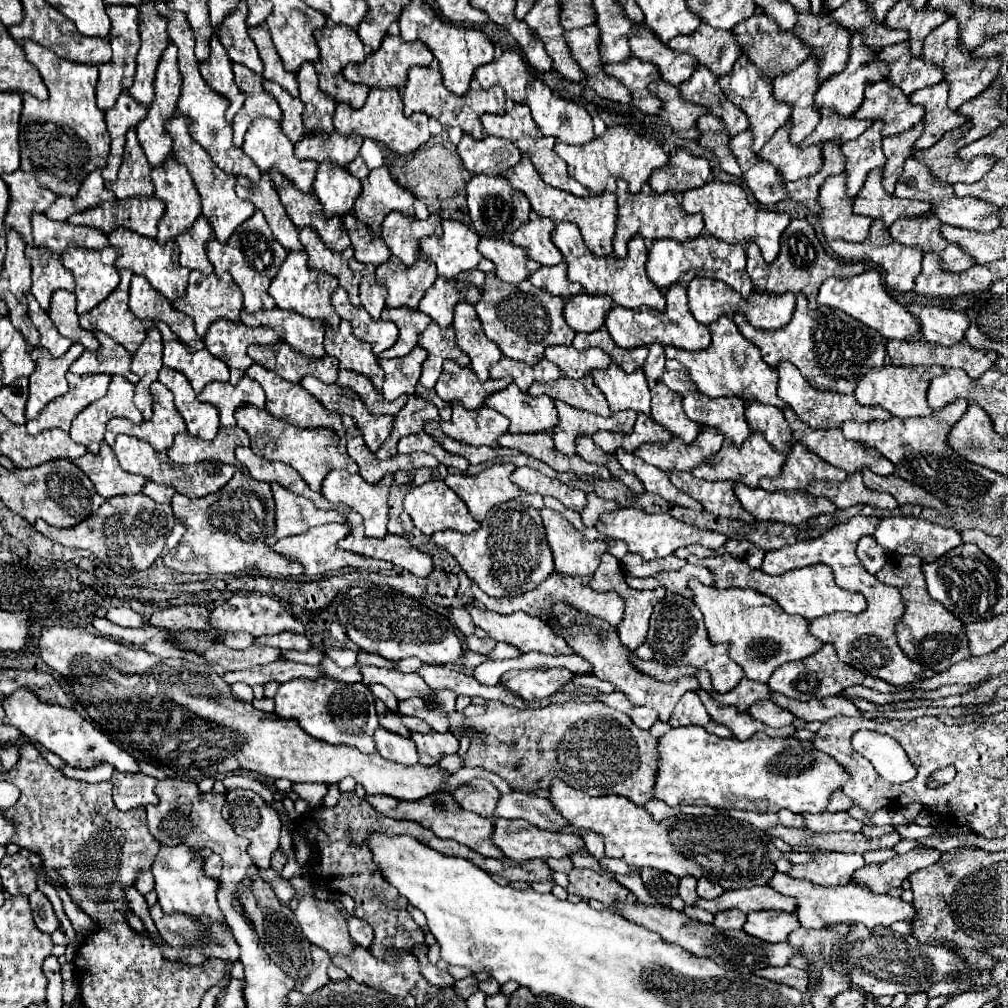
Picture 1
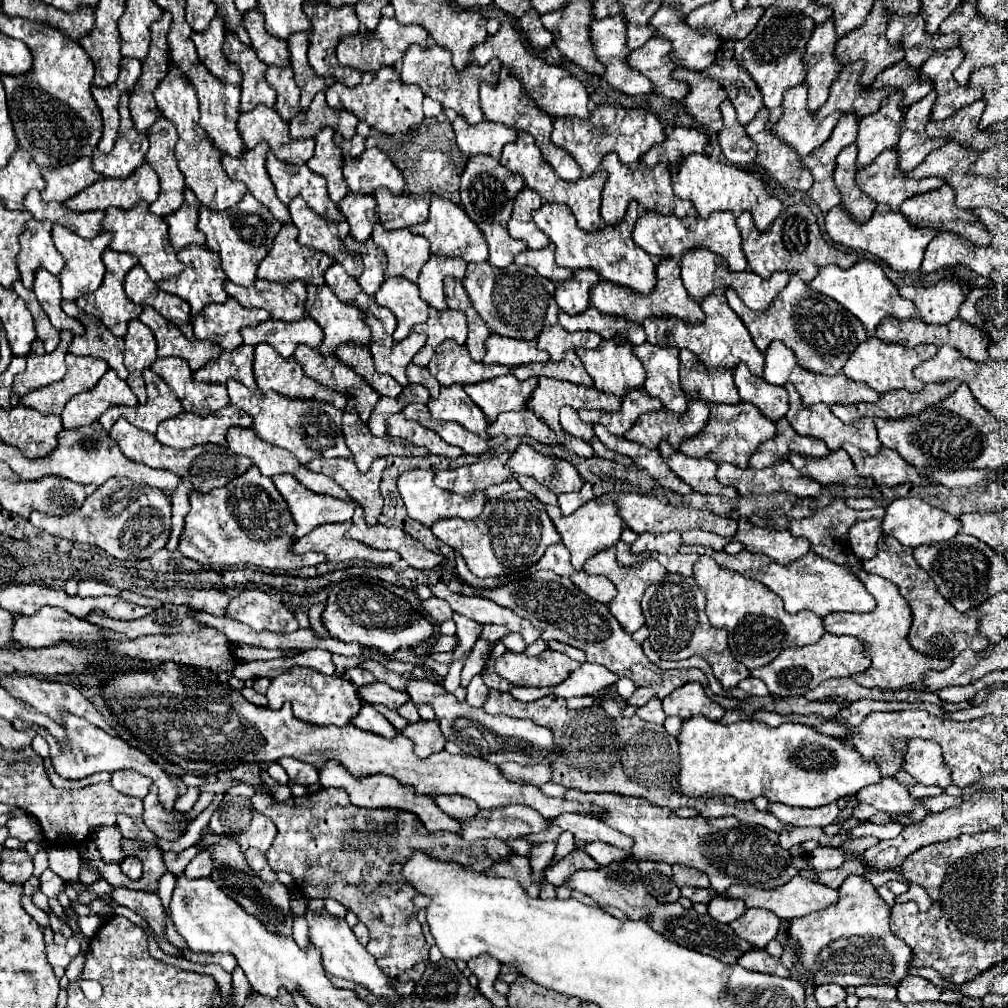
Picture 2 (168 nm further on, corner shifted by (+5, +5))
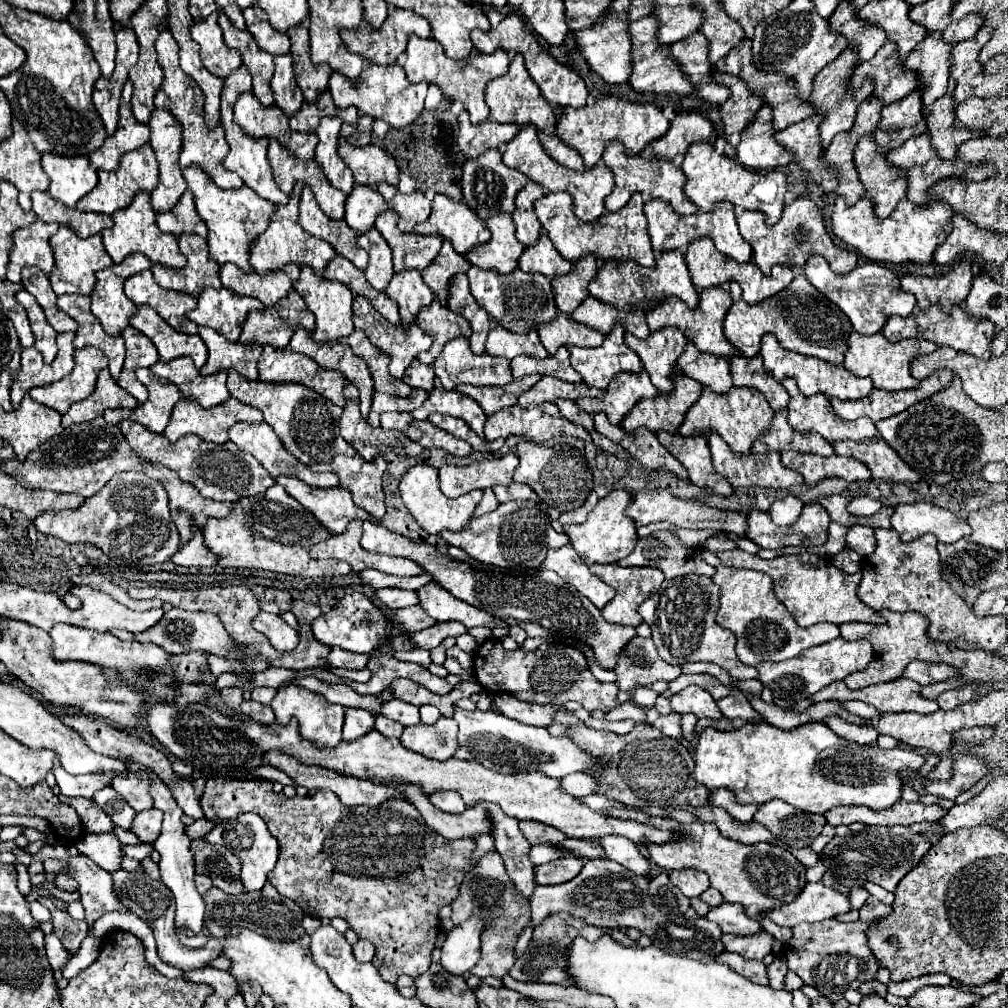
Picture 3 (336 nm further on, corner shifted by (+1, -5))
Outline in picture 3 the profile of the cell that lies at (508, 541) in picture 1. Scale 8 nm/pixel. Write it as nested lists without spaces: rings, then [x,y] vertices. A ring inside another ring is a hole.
[[[512,500],[500,504],[494,512],[470,520],[470,524],[460,532],[446,530],[442,538],[450,546],[464,550],[472,560],[480,564],[498,566],[498,568],[520,566],[522,570],[540,568],[550,548],[560,548],[570,542],[570,538],[564,532],[556,532],[552,528],[548,512],[542,506],[534,504],[532,500]]]

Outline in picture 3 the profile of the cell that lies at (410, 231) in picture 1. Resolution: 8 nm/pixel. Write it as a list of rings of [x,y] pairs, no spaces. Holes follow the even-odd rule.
[[[380,182],[376,184],[376,190],[380,196],[386,200],[388,208],[394,210],[398,218],[398,228],[402,232],[412,232],[416,224],[428,220],[430,216],[430,200],[422,192],[412,192],[412,194],[402,194],[398,188]]]

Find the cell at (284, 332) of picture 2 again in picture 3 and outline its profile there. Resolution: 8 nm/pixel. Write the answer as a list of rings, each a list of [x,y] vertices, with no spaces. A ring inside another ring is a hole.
[[[296,290],[288,294],[280,304],[266,308],[264,312],[248,314],[240,342],[244,344],[258,344],[258,346],[276,346],[278,350],[286,350],[292,334],[298,330],[314,330],[316,320],[312,312],[306,310],[304,300],[298,296]]]

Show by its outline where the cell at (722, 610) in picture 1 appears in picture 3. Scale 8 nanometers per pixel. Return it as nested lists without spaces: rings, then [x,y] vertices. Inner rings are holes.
[[[702,550],[702,558],[716,568],[716,574],[712,576],[712,582],[720,588],[716,622],[736,634],[736,654],[744,664],[758,666],[762,662],[782,662],[798,656],[804,648],[820,646],[840,636],[836,624],[814,624],[810,628],[800,628],[786,606],[772,594],[772,580],[764,572],[728,568],[710,550]]]

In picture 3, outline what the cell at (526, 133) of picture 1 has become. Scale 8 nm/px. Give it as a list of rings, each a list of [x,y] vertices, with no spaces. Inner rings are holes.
[[[516,56],[512,62],[510,62],[510,70],[508,74],[500,76],[500,78],[494,78],[492,82],[488,82],[486,86],[486,104],[490,106],[490,120],[492,122],[500,122],[500,124],[508,124],[508,122],[514,122],[518,126],[536,126],[536,132],[538,132],[538,138],[540,138],[540,144],[542,148],[548,152],[548,156],[552,160],[556,160],[558,164],[570,168],[570,170],[584,170],[584,164],[582,164],[582,158],[580,154],[562,144],[560,138],[556,136],[554,132],[554,110],[550,108],[550,104],[540,96],[540,90],[538,86],[532,82],[532,78],[528,76],[528,70],[524,68],[524,60],[522,56]]]

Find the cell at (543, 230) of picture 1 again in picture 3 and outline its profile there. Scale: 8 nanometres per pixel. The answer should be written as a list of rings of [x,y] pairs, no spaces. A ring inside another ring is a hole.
[[[528,182],[516,196],[516,212],[512,214],[516,224],[516,240],[524,246],[534,246],[540,240],[542,226],[534,214],[534,202],[544,196],[544,190],[536,182]]]

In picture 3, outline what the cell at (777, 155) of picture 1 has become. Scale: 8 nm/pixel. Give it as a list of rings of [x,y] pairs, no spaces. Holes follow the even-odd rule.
[[[844,50],[840,54],[840,58],[836,58],[834,62],[830,62],[824,70],[820,70],[820,74],[814,78],[814,86],[812,86],[812,94],[810,94],[810,104],[814,106],[814,112],[824,116],[824,120],[818,126],[820,132],[820,146],[828,148],[828,144],[832,142],[834,134],[846,132],[852,128],[852,122],[856,120],[856,110],[860,106],[860,102],[864,102],[864,98],[868,98],[872,94],[872,82],[864,82],[860,90],[856,92],[848,92],[848,82],[852,76],[852,68],[854,68],[854,60],[856,60],[856,52],[854,50]]]

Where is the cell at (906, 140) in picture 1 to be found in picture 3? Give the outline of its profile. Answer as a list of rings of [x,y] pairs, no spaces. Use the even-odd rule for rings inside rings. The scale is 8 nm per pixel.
[[[948,82],[948,92],[938,98],[936,102],[922,108],[922,116],[928,126],[928,136],[932,142],[932,148],[936,150],[938,158],[952,160],[956,154],[956,148],[972,138],[980,138],[982,132],[970,132],[970,130],[956,130],[954,124],[954,82]]]

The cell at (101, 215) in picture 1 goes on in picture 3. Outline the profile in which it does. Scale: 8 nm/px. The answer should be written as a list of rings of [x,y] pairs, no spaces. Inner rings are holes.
[[[150,144],[142,146],[140,150],[132,150],[128,154],[124,154],[124,158],[120,160],[120,168],[116,172],[104,172],[100,170],[98,172],[98,186],[96,190],[92,190],[88,196],[84,196],[76,208],[78,210],[84,210],[84,212],[100,212],[100,214],[114,214],[116,210],[122,210],[122,208],[128,208],[134,194],[136,192],[152,192],[158,184],[158,162],[156,162],[156,156],[150,148]]]

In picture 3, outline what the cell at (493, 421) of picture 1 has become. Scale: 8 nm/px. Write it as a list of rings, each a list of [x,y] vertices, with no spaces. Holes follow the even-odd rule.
[[[436,386],[430,392],[430,398],[410,414],[414,420],[426,420],[430,414],[436,412],[464,420],[480,438],[484,438],[484,424],[486,424],[484,410],[480,410],[480,406],[472,398],[460,394],[458,390],[448,392],[442,386]]]

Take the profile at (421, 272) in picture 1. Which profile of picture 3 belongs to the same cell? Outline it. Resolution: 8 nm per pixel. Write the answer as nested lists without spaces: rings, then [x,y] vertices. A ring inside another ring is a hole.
[[[386,210],[376,218],[374,228],[384,236],[388,242],[392,256],[394,256],[394,272],[402,270],[418,270],[424,274],[424,270],[436,260],[436,254],[440,252],[442,238],[438,236],[418,236],[418,234],[404,234],[396,226],[396,212]]]

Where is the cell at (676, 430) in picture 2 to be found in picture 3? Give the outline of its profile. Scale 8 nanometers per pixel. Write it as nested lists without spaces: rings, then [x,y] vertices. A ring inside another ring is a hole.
[[[676,374],[674,390],[670,394],[658,394],[652,400],[642,400],[636,408],[622,420],[622,428],[632,434],[638,428],[646,428],[652,434],[664,430],[668,434],[676,434],[684,422],[686,412],[702,394],[702,384]]]

